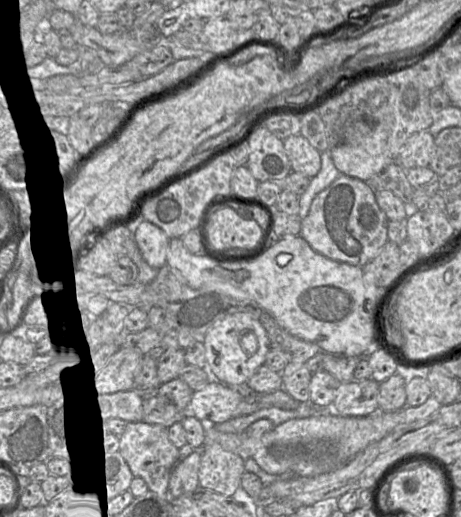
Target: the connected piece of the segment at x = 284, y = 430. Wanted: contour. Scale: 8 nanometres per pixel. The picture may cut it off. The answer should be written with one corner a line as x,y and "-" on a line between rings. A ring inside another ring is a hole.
431,395
420,406
406,406
393,412
377,411
368,416
342,416
329,409
329,413
288,420
261,437
249,437
245,432
221,432
214,425
207,425
204,445
220,445
244,460
252,458
262,470
272,475
295,473
297,476
317,476
345,466
368,445
381,440
393,429
425,419
440,407
441,404

